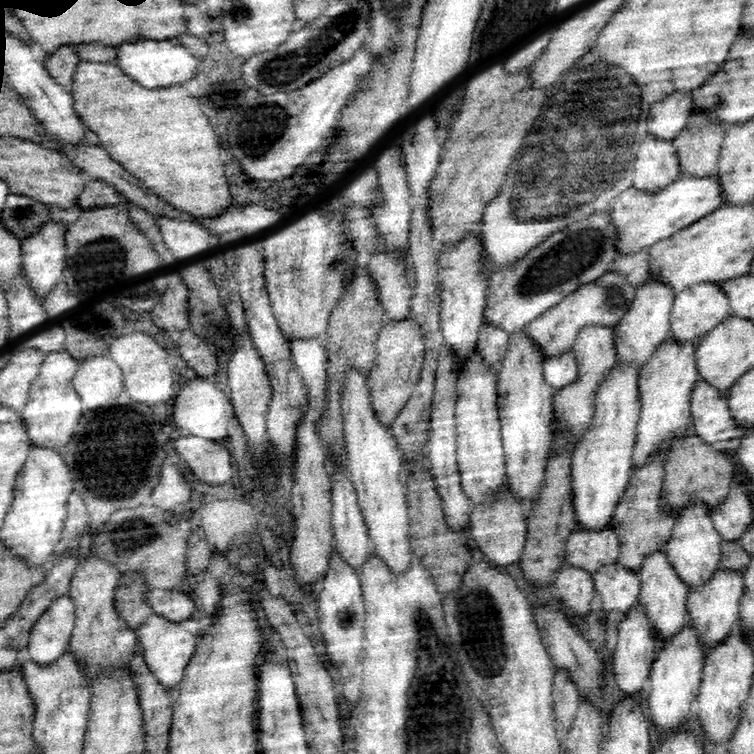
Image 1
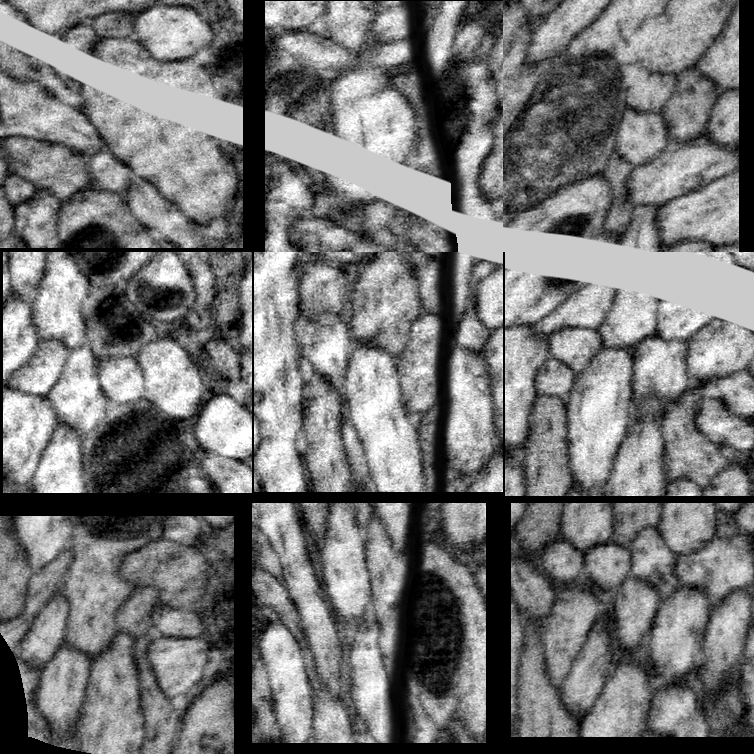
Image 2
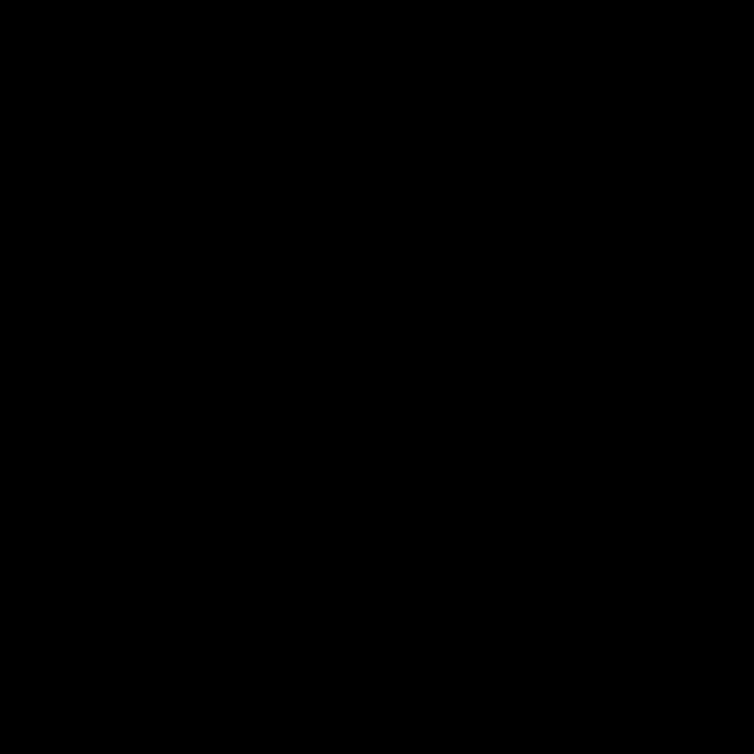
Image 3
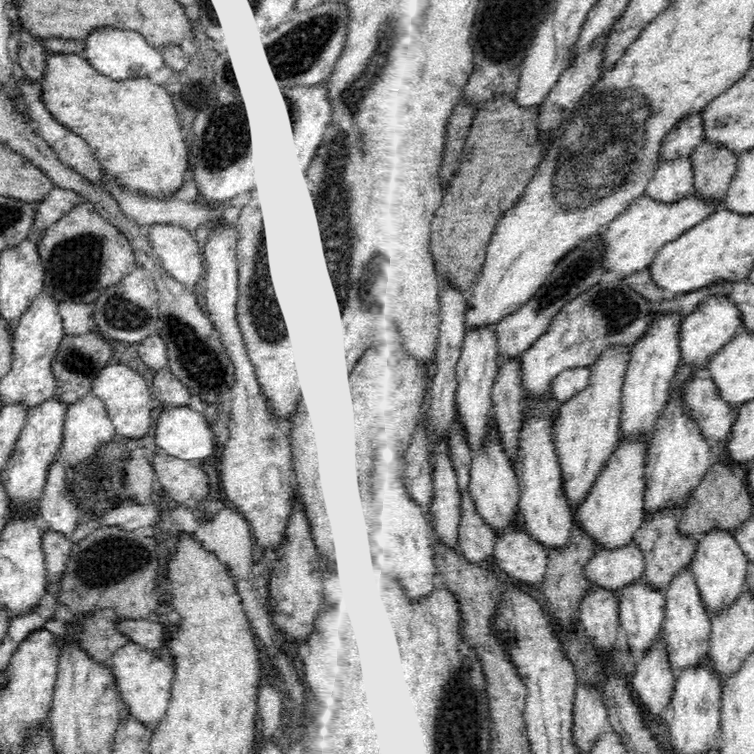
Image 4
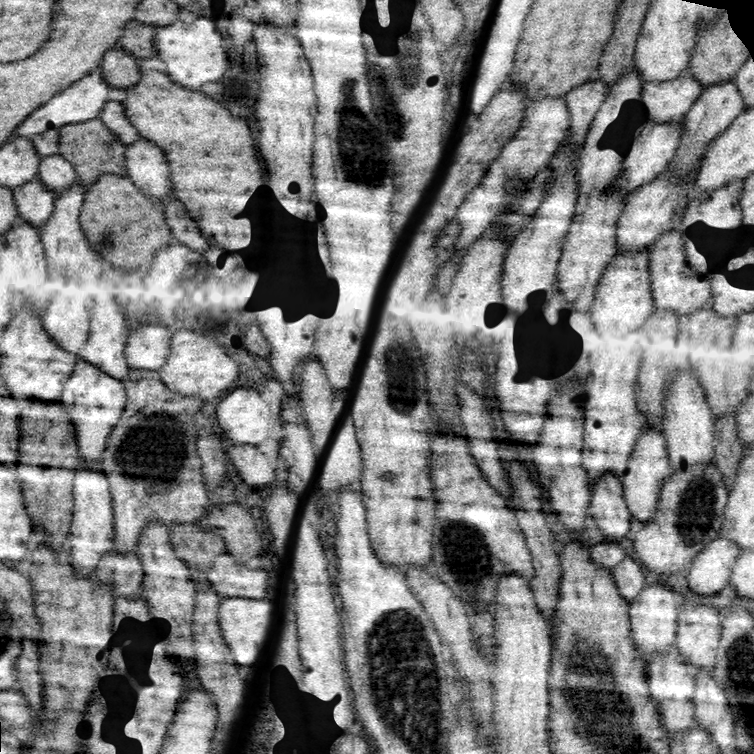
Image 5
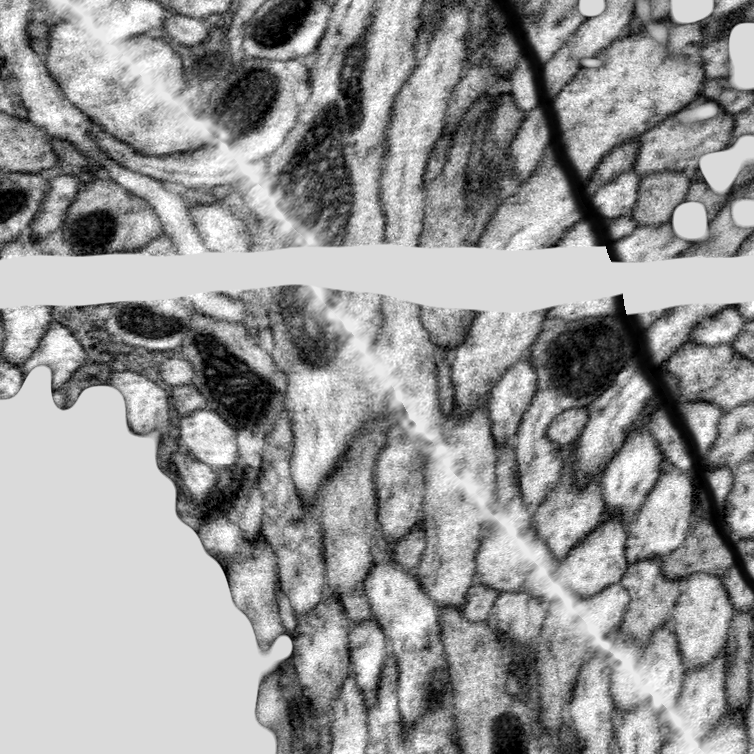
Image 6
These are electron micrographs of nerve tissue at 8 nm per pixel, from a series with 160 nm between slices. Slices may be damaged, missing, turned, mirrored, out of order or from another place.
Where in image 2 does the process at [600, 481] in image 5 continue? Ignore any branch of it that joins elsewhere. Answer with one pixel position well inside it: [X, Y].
[609, 562]

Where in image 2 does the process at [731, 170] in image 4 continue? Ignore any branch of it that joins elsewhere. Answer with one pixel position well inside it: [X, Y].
[688, 110]

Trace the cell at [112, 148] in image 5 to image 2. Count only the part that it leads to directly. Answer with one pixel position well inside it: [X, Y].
[53, 166]

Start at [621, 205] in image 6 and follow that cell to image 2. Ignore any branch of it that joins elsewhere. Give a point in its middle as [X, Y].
[643, 135]

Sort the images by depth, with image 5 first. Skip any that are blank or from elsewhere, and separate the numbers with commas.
5, 2, 1, 4, 6

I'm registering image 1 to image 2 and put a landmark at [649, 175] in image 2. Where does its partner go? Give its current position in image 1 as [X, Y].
[672, 188]

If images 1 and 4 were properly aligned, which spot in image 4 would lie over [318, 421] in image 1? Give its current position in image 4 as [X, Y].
[302, 441]

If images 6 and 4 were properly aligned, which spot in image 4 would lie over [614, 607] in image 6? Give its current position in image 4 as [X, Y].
[630, 589]

